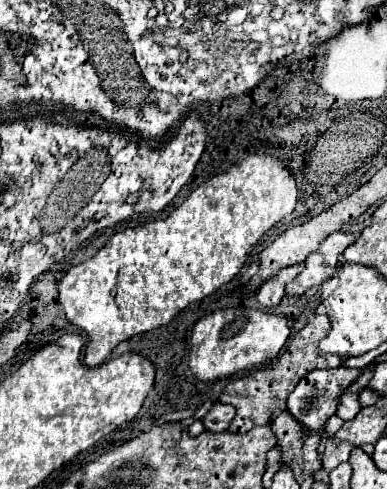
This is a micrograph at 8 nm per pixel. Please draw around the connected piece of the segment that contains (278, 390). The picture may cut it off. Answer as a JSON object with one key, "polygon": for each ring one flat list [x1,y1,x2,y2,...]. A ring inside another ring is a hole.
{"polygon":[[317,316,311,318,301,332,289,342,289,346,277,356,275,362,271,362,269,366,241,376,241,378,233,378,221,392,219,402,223,404,231,404,235,406,235,418,231,420,227,432,237,432,237,434,245,434,249,432,253,426,265,426,271,424,283,410,285,410,285,402,287,402,287,394,291,394,291,390,297,386,299,378,303,378,303,374,307,374,307,370,315,370,315,368,337,368,339,364,345,362,343,356,335,356,335,354,319,354,319,340,325,338,325,334,331,330,329,318,327,316]]}

